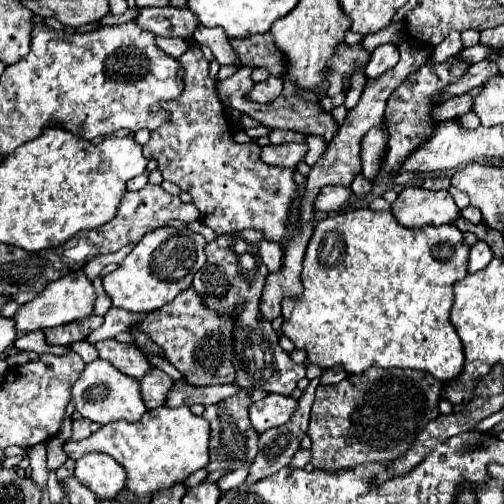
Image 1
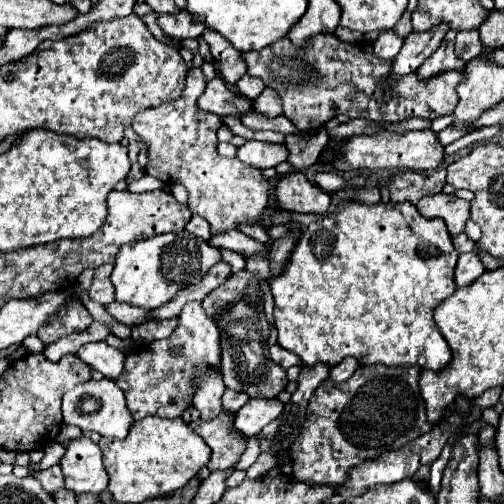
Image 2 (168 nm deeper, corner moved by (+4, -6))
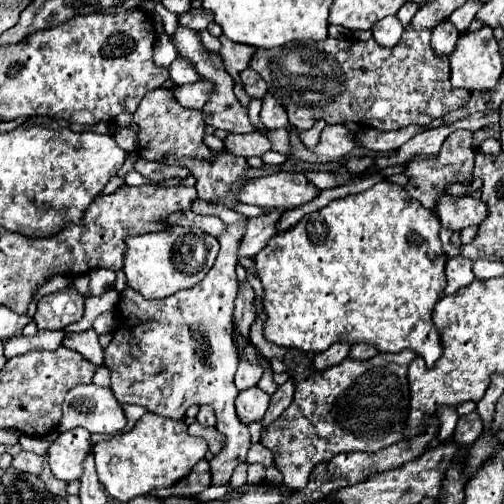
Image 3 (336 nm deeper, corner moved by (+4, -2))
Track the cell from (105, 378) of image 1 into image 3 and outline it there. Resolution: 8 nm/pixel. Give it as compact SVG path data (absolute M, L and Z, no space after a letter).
M83 384L67 392L63 402L63 418L59 430L71 430L83 426L91 434L119 434L127 426L121 404L113 396L111 388Z

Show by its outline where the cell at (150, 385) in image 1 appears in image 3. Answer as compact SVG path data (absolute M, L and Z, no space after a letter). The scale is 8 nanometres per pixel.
M237 222L227 226L223 236L219 238L221 250L219 256L213 264L213 268L207 272L207 276L193 288L175 292L173 296L165 300L145 300L131 288L125 288L121 292L119 304L117 304L117 316L119 316L119 326L113 332L111 344L105 348L105 366L111 370L111 390L119 404L137 404L145 406L149 412L167 416L167 418L183 418L187 408L197 404L209 404L215 410L217 418L217 430L225 434L227 442L223 450L211 460L211 480L213 486L223 486L229 482L233 470L245 462L249 446L251 446L251 436L249 428L241 424L241 420L235 414L235 396L237 388L233 384L233 376L237 372L237 348L233 342L231 334L231 324L233 324L233 300L237 296L237 276L235 276L235 266L237 266L237 246L239 240L245 232L245 222Z

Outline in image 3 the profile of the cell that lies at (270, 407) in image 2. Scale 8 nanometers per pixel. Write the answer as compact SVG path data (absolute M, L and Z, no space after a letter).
M257 386L239 392L239 396L235 398L235 408L237 408L239 420L243 424L261 420L269 408L269 402L271 402L271 396L265 394L263 390L259 390Z

